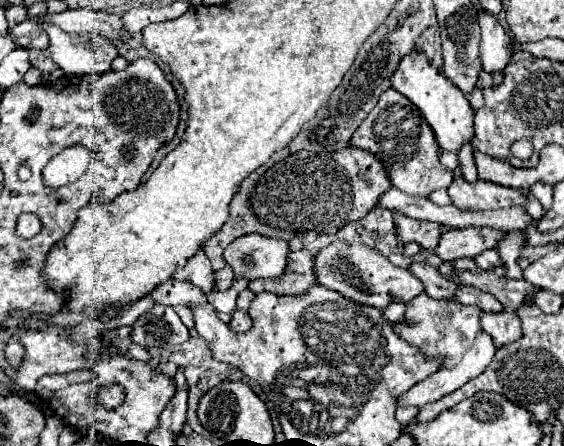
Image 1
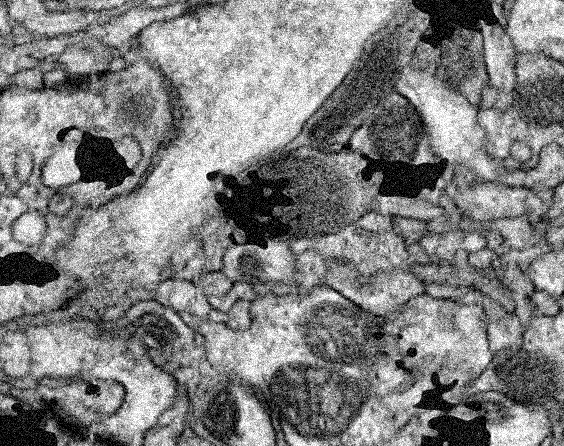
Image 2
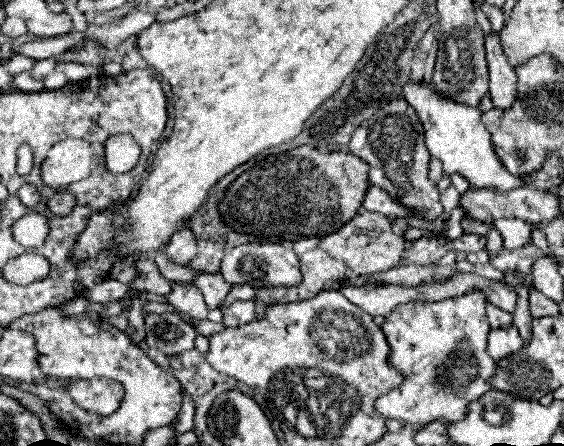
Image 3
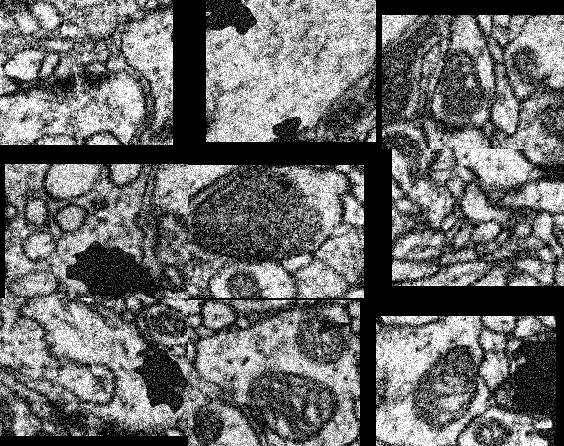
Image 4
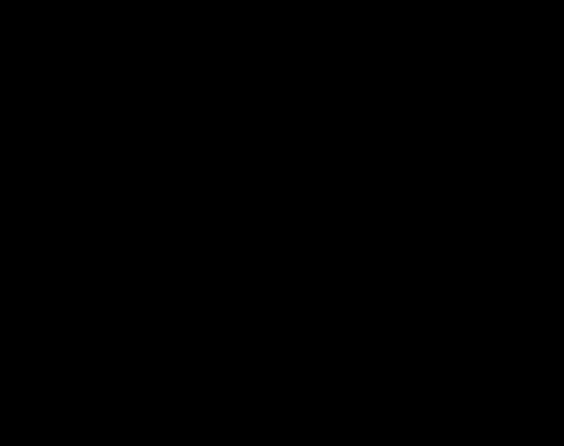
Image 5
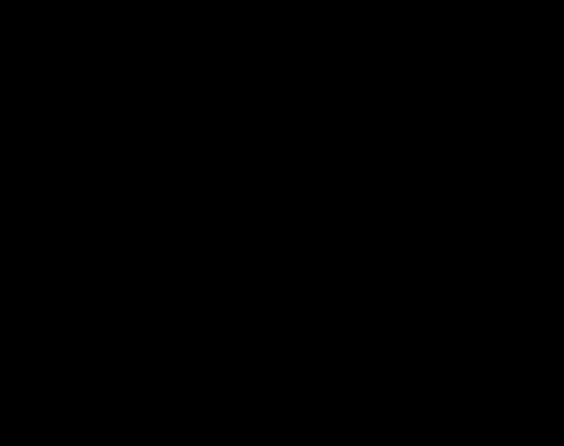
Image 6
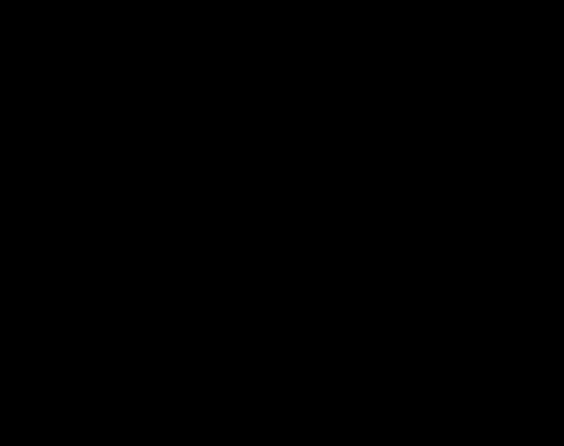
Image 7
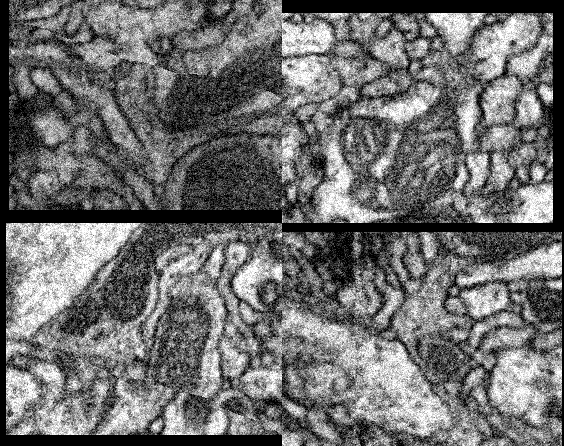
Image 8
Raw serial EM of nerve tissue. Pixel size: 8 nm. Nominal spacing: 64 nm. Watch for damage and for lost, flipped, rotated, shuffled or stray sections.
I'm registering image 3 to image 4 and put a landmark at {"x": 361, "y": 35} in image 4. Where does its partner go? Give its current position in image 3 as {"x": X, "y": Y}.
{"x": 343, "y": 42}

